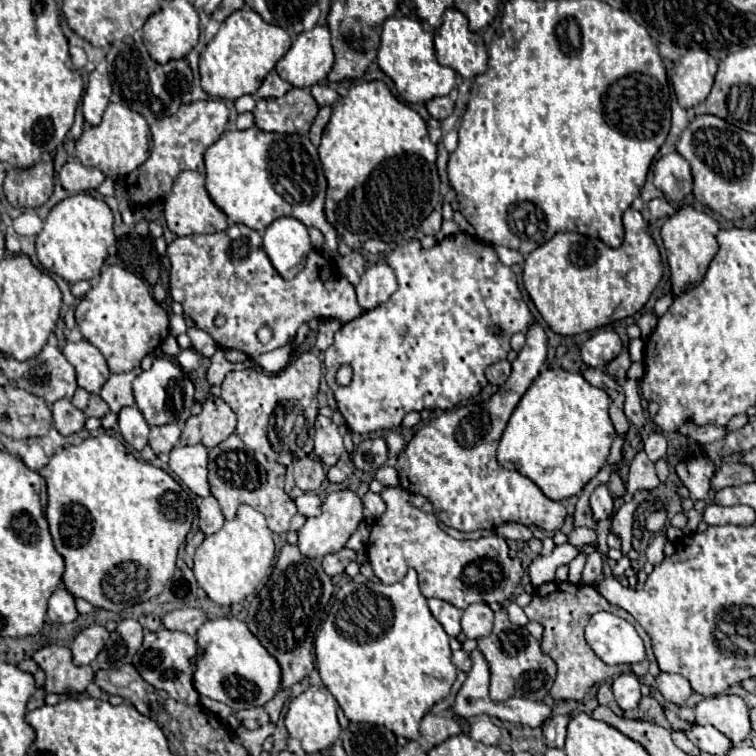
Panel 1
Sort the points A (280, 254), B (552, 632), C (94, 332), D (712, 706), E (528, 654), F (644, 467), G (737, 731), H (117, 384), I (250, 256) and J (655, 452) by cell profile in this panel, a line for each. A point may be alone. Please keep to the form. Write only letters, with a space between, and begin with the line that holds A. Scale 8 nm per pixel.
A
B
C
D G
E
F
H
I
J

